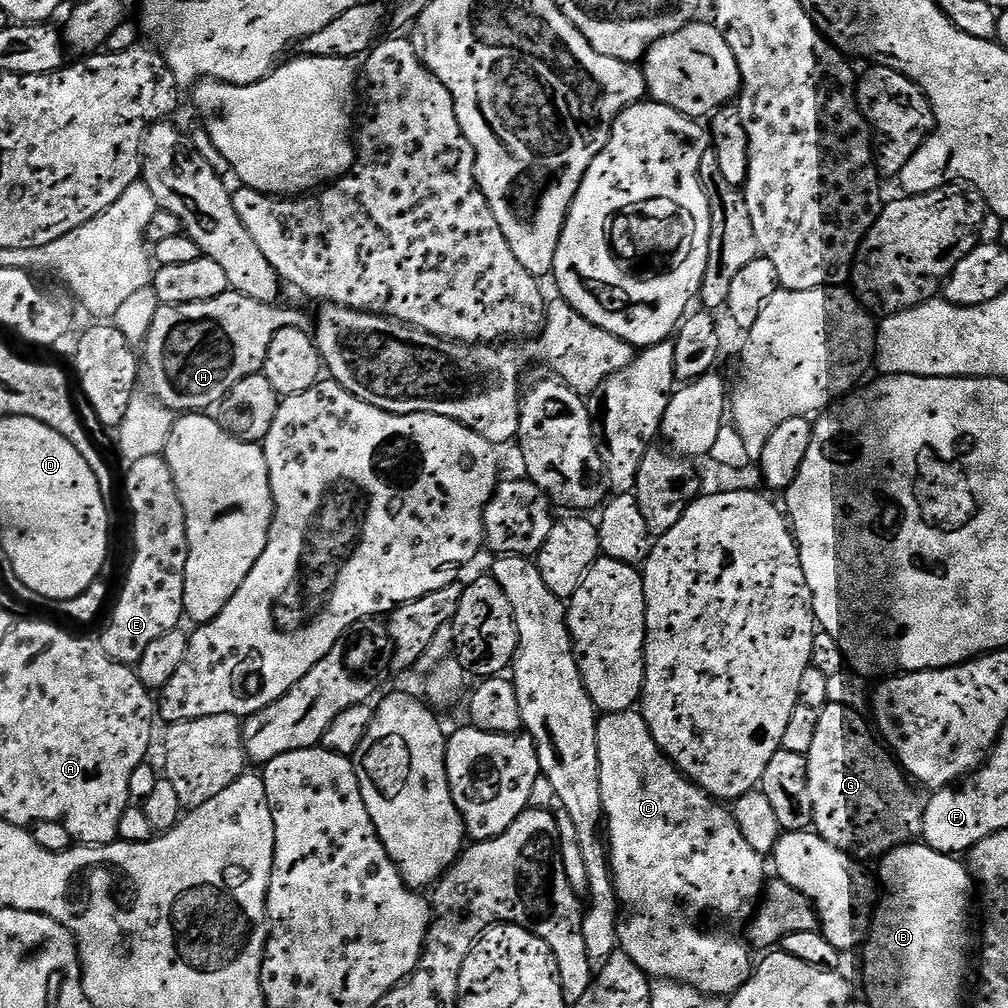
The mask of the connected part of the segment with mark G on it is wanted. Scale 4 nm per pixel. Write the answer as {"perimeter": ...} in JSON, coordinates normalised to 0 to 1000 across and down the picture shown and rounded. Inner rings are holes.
{"perimeter":[[[820,697],[813,703],[812,725],[801,748],[804,796],[808,796],[806,815],[813,829],[837,845],[862,845],[872,850],[878,845],[884,845],[886,841],[908,834],[916,826],[917,804],[915,794],[905,787],[906,779],[897,763],[871,733],[862,715],[857,715],[853,709],[850,703],[840,702],[838,698]]]}

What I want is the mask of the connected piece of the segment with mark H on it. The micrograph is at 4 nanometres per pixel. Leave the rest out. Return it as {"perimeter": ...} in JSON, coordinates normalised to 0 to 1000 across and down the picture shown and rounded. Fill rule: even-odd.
{"perimeter":[[[229,288],[204,300],[159,302],[156,307],[151,310],[147,333],[141,338],[141,369],[144,374],[147,372],[146,388],[176,411],[198,411],[213,406],[224,391],[240,379],[240,375],[261,370],[268,335],[272,335],[272,331],[276,331],[276,327],[285,321],[304,330],[309,330],[312,325],[309,313],[306,314],[302,310],[290,310],[285,313],[274,302],[261,302]]]}

